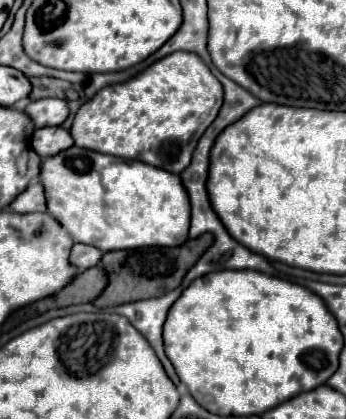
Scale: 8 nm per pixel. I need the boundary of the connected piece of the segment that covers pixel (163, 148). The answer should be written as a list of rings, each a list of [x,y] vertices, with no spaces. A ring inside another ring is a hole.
[[[175,51],[163,57],[161,61],[153,63],[141,75],[125,83],[101,89],[93,99],[81,105],[71,125],[71,135],[77,147],[125,159],[141,159],[169,173],[181,173],[191,163],[193,151],[197,147],[197,141],[193,139],[199,135],[201,125],[205,123],[207,129],[215,121],[221,105],[223,105],[223,85],[211,73],[211,69],[195,53]]]

